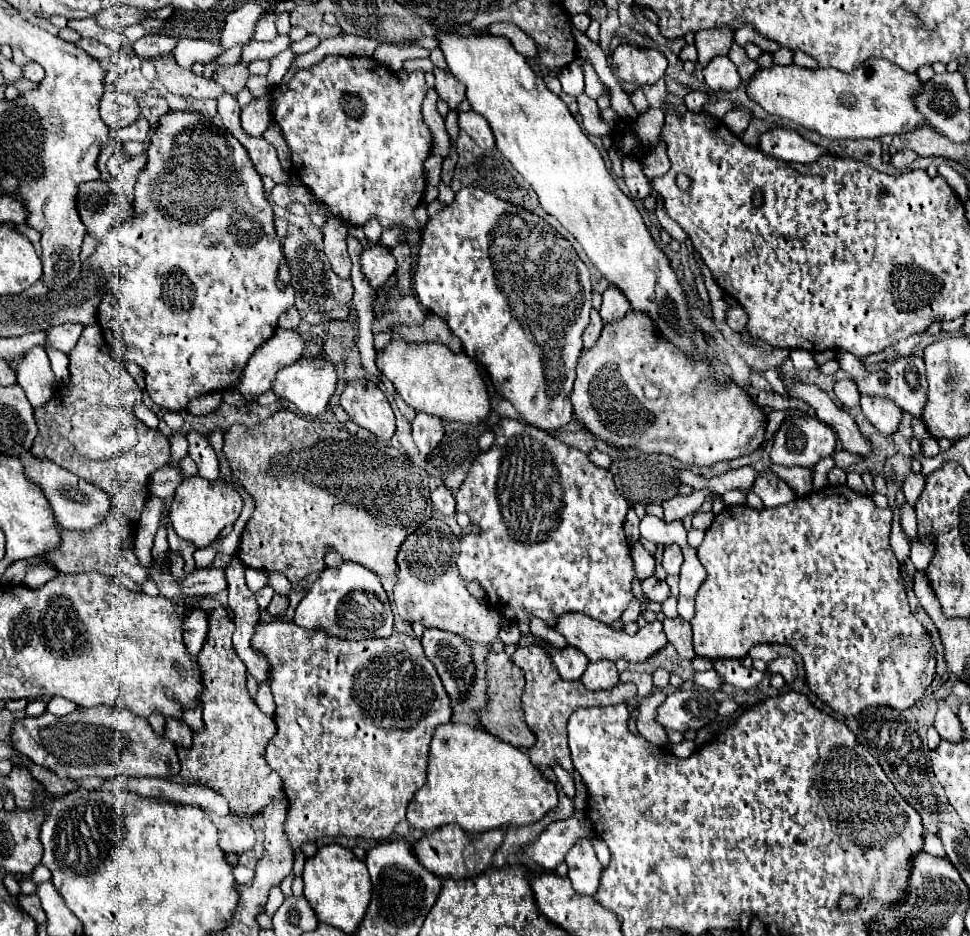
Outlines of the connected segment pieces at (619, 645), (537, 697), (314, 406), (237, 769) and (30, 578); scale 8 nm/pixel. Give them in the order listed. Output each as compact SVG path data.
M564 613L564 617L560 617L560 621L556 621L556 625L552 629L558 631L562 637L566 637L566 641L570 645L580 649L588 657L588 661L598 661L598 659L616 661L618 657L624 657L624 659L636 663L636 661L648 659L650 655L654 655L668 643L660 621L646 623L642 629L638 629L636 635L626 635L624 631L614 631L610 625L592 621L592 617L584 617L582 613Z
M536 645L520 647L514 653L512 661L524 671L524 677L526 677L526 687L524 687L524 695L522 695L522 709L526 713L528 727L536 733L536 745L532 749L528 749L530 761L536 767L550 767L554 763L560 763L566 771L572 773L574 767L572 767L568 739L566 739L566 721L576 711L576 707L616 705L616 703L628 701L636 695L634 683L618 683L612 689L590 691L580 681L562 681L556 667L550 661L550 657L544 653L544 649L536 647Z
M300 357L300 361L294 361L292 365L286 365L284 369L278 369L276 379L272 381L272 391L278 399L286 399L294 403L304 415L322 415L328 411L328 401L336 387L336 371L332 363L320 361L320 359L306 359Z
M204 597L198 607L206 609L210 615L210 631L202 651L198 653L204 679L204 731L202 735L194 735L190 749L178 747L180 775L220 791L228 799L232 811L246 811L254 815L256 811L262 811L270 799L286 799L282 779L268 767L264 757L266 745L276 733L276 723L258 709L246 691L246 669L232 647L234 623L228 617L228 611L220 605L220 601L210 597Z
M38 565L38 567L28 569L28 573L26 573L22 585L24 585L24 587L30 587L30 589L36 589L36 587L46 585L54 575L56 575L54 569L46 567L46 565Z

